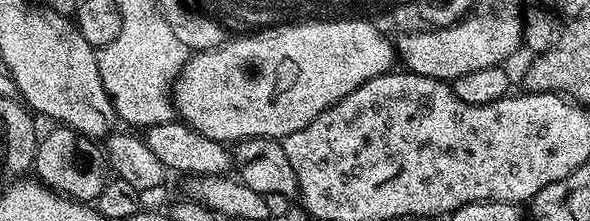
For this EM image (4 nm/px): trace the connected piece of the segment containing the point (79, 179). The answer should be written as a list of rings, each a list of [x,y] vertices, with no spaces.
[[[61,124],[39,142],[38,149],[34,151],[32,170],[33,173],[38,173],[35,174],[37,181],[49,190],[87,204],[93,203],[100,196],[108,180],[108,165],[103,147],[95,139],[86,138],[80,132]]]

